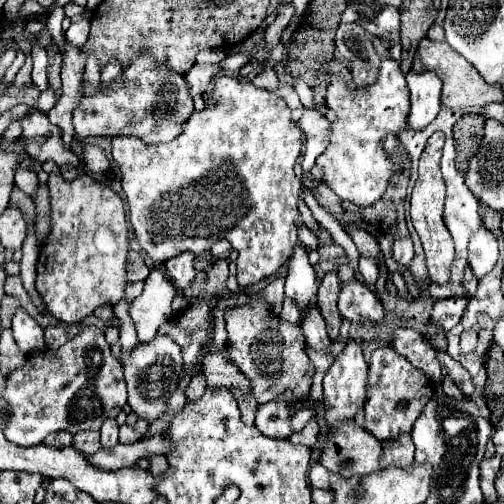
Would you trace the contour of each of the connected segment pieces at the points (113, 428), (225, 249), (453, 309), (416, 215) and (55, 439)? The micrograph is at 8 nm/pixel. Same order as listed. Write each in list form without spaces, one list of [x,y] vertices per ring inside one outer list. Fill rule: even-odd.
[[[116,419],[104,421],[100,433],[102,433],[102,447],[104,449],[112,449],[118,445],[118,423],[116,423]]]
[[[221,239],[212,245],[210,253],[213,257],[228,257],[231,250],[230,243],[226,239]]]
[[[460,295],[460,297],[450,297],[450,299],[442,299],[442,301],[436,301],[434,303],[434,309],[432,309],[432,321],[438,323],[440,327],[444,327],[446,331],[450,331],[454,325],[458,325],[458,321],[462,319],[462,313],[468,305],[468,299],[466,295]]]
[[[436,131],[428,139],[428,143],[426,143],[426,147],[422,151],[420,163],[418,163],[418,179],[414,183],[412,197],[410,197],[410,217],[412,217],[412,225],[414,225],[416,233],[418,233],[418,237],[422,241],[424,253],[426,253],[426,263],[428,263],[430,279],[440,283],[440,285],[446,285],[448,279],[450,279],[450,265],[452,265],[452,259],[454,259],[454,241],[452,241],[452,235],[446,229],[444,219],[442,219],[444,191],[446,191],[442,175],[440,175],[442,147],[444,147],[444,133]]]
[[[58,431],[58,433],[54,433],[54,435],[48,435],[48,437],[44,439],[44,445],[58,447],[58,449],[68,447],[68,445],[72,445],[72,433],[68,433],[68,431]]]

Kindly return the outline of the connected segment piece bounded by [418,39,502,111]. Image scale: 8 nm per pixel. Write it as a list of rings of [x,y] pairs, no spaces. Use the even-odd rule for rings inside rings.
[[[422,39],[418,47],[418,59],[422,63],[424,71],[432,71],[442,79],[442,105],[450,109],[462,109],[462,111],[478,111],[488,103],[502,101],[502,91],[500,87],[492,87],[480,79],[480,73],[452,47],[448,47],[446,41],[432,41],[432,39]]]

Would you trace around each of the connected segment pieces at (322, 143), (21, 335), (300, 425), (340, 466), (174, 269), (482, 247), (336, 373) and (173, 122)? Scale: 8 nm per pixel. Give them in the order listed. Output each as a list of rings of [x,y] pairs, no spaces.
[[[306,109],[298,125],[306,135],[306,155],[302,157],[300,165],[304,173],[310,173],[310,169],[316,165],[318,155],[322,155],[328,147],[330,121],[318,109]]]
[[[22,307],[12,317],[12,333],[22,353],[34,355],[46,351],[44,329]]]
[[[300,409],[300,411],[296,411],[294,417],[292,417],[294,431],[302,431],[312,417],[314,417],[314,409]]]
[[[354,421],[342,423],[336,431],[324,435],[320,463],[344,477],[358,477],[380,471],[382,443]]]
[[[180,253],[174,259],[168,259],[164,263],[164,269],[170,275],[170,281],[174,283],[174,287],[178,291],[186,289],[192,285],[194,277],[196,277],[196,269],[194,269],[194,255],[192,253]]]
[[[482,227],[472,235],[468,245],[468,261],[476,279],[482,279],[494,269],[498,261],[498,243],[488,229]]]
[[[348,341],[346,349],[334,359],[330,369],[324,375],[324,405],[326,405],[326,423],[330,429],[336,429],[344,419],[354,419],[358,409],[366,401],[366,371],[368,365],[362,357],[362,343]]]
[[[140,51],[134,63],[122,71],[122,77],[122,83],[112,83],[110,89],[100,85],[92,97],[82,97],[74,111],[72,149],[76,149],[76,143],[80,145],[84,137],[134,135],[148,145],[160,145],[182,133],[182,125],[194,111],[188,83],[182,75],[170,73],[168,67],[160,67],[148,51]]]

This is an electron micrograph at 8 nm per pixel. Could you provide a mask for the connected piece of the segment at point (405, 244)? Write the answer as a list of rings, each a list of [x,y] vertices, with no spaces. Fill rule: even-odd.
[[[408,237],[408,239],[394,241],[394,245],[392,245],[392,257],[394,257],[394,259],[400,263],[400,265],[408,267],[408,265],[410,265],[410,261],[412,261],[412,257],[414,257],[412,239]]]

